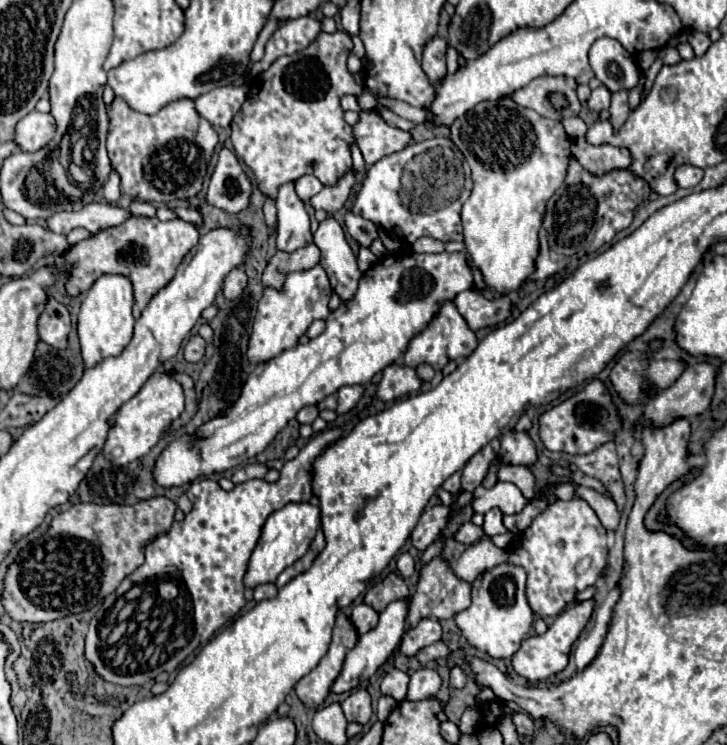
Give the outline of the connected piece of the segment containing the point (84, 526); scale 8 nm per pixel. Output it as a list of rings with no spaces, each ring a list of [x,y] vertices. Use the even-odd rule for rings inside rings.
[[[164,496],[134,506],[76,504],[60,512],[48,532],[40,536],[40,542],[30,544],[8,566],[2,596],[4,608],[18,622],[50,622],[96,606],[130,572],[144,564],[146,544],[170,530],[174,512],[176,504]]]

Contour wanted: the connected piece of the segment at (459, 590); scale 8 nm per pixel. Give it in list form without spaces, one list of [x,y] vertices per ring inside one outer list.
[[[436,556],[428,564],[424,564],[424,568],[420,570],[420,578],[418,578],[416,590],[412,594],[412,604],[408,610],[408,622],[410,626],[416,626],[418,620],[422,618],[438,618],[438,620],[452,618],[464,608],[468,608],[468,604],[470,604],[470,584],[466,580],[460,580],[450,570],[450,564],[442,556]]]

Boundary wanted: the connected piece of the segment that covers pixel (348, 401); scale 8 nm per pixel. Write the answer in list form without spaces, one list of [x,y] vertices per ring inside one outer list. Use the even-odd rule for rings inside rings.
[[[358,384],[340,388],[340,390],[338,390],[338,408],[336,408],[337,414],[342,416],[342,414],[350,412],[350,410],[356,406],[356,402],[362,398],[362,392],[364,392],[364,388],[362,388],[362,386],[358,386]]]

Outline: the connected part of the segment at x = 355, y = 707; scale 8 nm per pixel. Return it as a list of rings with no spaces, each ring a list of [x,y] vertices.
[[[364,688],[354,690],[354,692],[342,702],[342,710],[344,710],[348,722],[368,724],[368,720],[370,720],[370,716],[372,716],[370,694],[368,694]]]

